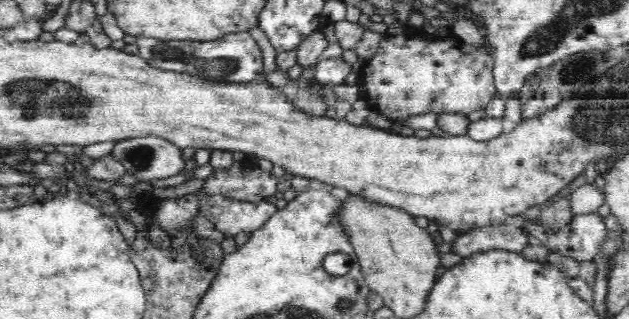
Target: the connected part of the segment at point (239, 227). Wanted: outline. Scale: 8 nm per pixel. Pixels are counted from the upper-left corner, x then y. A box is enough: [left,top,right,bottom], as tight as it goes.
[200,194,277,236]

